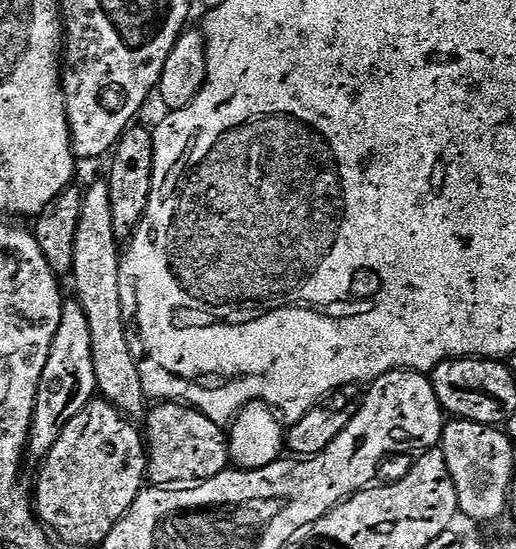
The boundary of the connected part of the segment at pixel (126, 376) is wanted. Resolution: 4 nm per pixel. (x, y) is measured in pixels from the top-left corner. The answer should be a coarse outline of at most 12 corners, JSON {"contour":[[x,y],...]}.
{"contour":[[110,183],[86,186],[72,271],[98,394],[148,399],[122,315]]}

